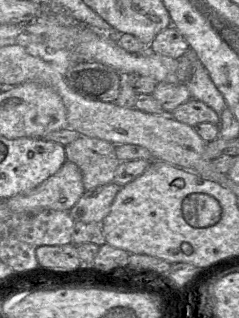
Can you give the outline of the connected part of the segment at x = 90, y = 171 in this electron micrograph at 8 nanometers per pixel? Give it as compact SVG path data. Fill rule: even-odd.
M79 136L65 146L66 161L76 164L81 173L85 191L114 182L115 172L121 161L116 156L116 146L105 140Z

